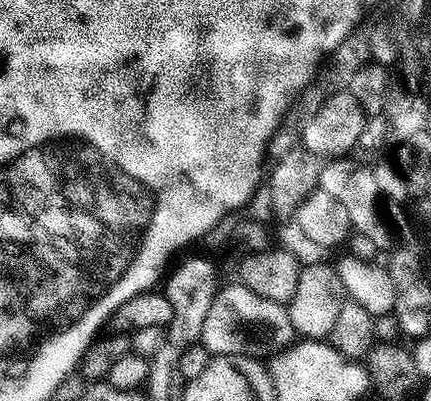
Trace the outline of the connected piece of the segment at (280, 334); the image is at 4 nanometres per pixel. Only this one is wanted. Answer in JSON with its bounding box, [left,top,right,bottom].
[201,283,297,359]

